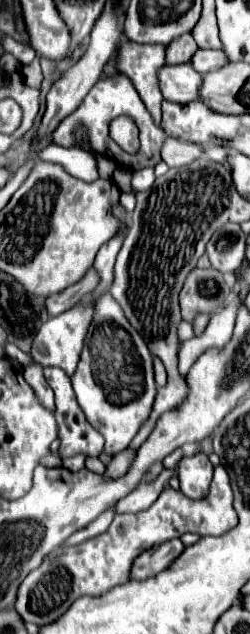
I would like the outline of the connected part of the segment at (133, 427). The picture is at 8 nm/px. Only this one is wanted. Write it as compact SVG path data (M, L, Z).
M109 293L95 301L95 317L89 325L85 347L71 383L87 421L105 439L105 453L117 455L123 451L149 417L157 385L153 379L153 359L147 343L131 327L123 309Z

